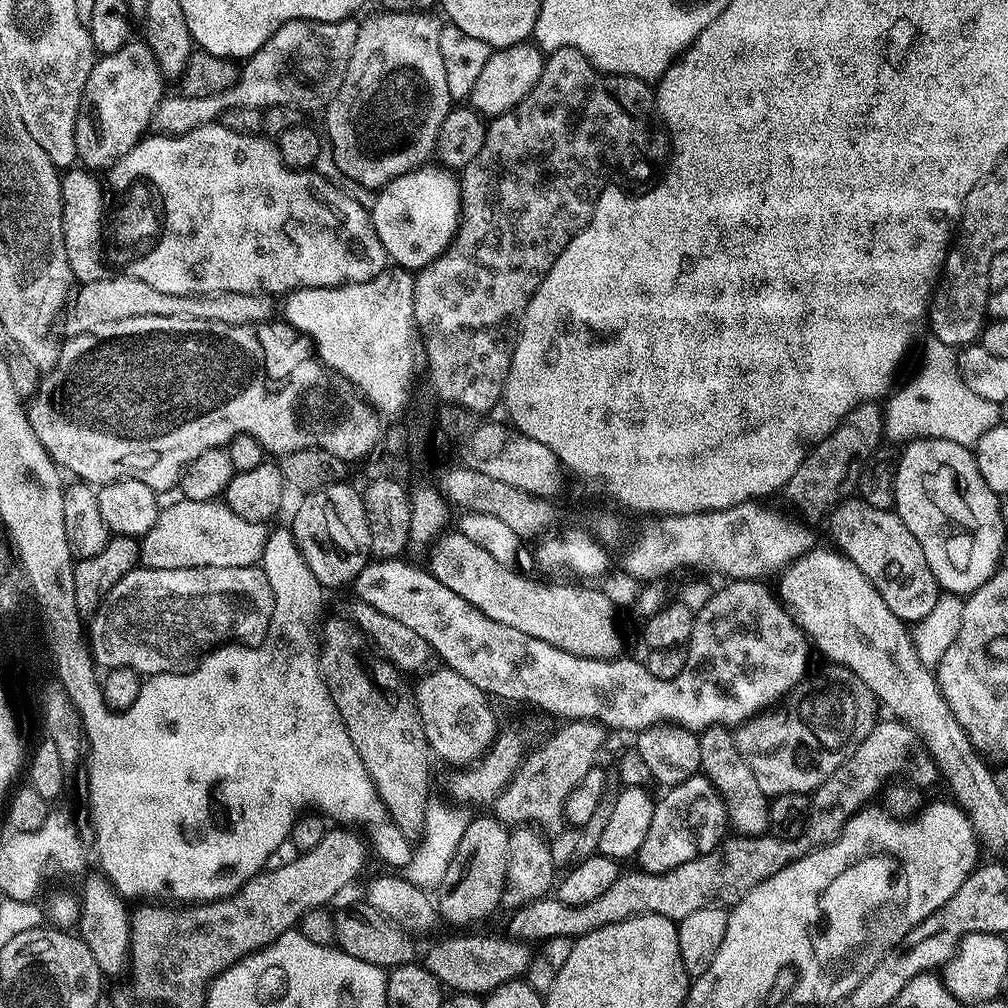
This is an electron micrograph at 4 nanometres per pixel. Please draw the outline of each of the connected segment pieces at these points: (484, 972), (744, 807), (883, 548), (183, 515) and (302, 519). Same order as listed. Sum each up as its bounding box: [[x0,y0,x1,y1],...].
[[426,934,530,998],[699,725,770,835],[826,498,942,622],[140,499,270,570],[290,482,370,590]]

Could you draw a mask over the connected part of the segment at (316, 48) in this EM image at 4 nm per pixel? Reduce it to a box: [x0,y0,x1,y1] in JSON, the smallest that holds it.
[150,18,360,136]

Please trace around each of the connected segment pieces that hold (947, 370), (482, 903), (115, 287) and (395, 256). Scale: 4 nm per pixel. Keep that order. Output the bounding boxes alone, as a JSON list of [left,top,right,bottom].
[[883,338,1001,446],[438,815,509,930],[63,274,273,336],[370,166,460,270]]

